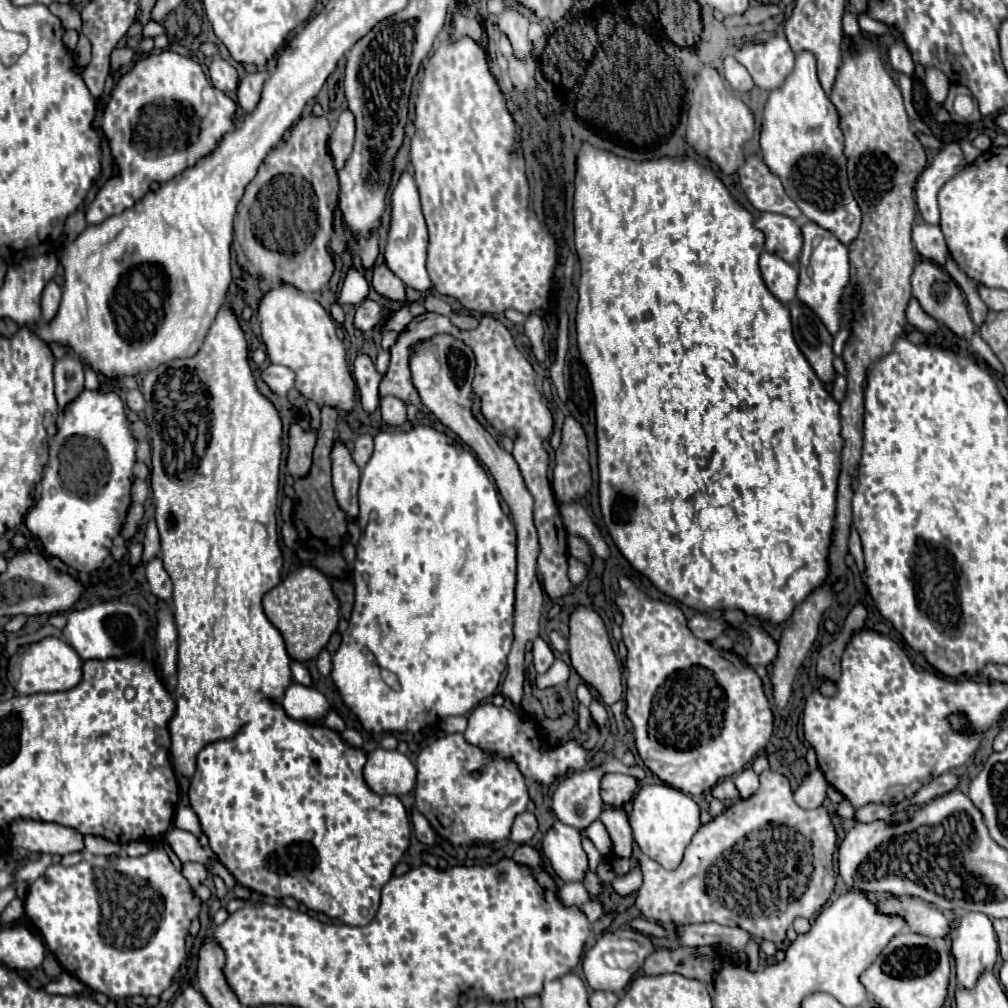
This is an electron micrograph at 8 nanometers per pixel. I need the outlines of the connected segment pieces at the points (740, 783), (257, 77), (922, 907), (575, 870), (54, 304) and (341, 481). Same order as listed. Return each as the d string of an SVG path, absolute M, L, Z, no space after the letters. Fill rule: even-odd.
M751 768L749 770L743 770L741 774L735 774L733 776L733 782L735 782L741 798L753 796L757 792L757 788L759 788L759 776L755 776L755 772Z
M255 72L255 74L247 74L245 78L239 80L239 88L237 88L237 96L239 96L239 106L249 114L257 102L259 102L259 94L261 94L261 88L263 88L263 82L265 82L265 76L263 72Z
M889 898L889 900L881 900L879 908L887 910L887 914L903 914L911 930L917 934L923 934L929 938L945 938L949 934L947 916L939 908L933 908L923 900Z
M555 820L555 824L547 830L543 838L541 850L563 882L583 880L587 872L587 856L581 848L581 836L575 828Z
M51 280L45 290L43 290L43 298L41 298L41 310L43 310L43 320L51 322L59 310L59 302L61 302L61 288Z
M337 442L333 452L333 488L335 488L335 498L341 506L341 510L347 514L349 520L357 522L359 518L359 504L357 504L357 490L359 490L359 478L361 470L353 462L349 450Z

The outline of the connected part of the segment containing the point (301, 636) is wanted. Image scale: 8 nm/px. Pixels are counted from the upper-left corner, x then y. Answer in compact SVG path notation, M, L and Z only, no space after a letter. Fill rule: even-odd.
M313 566L297 568L279 586L267 592L263 608L271 624L281 632L289 656L299 662L317 658L339 624L339 600L331 588L331 580Z

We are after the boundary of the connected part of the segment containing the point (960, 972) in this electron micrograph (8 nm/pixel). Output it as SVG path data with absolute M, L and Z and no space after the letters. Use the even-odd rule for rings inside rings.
M967 912L953 934L953 956L957 982L965 988L975 986L983 970L991 970L999 956L999 942L993 922L983 912Z

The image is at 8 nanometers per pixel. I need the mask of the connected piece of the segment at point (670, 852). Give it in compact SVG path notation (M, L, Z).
M643 784L637 790L637 794L633 796L629 822L631 822L635 842L639 844L641 852L667 870L675 870L681 864L685 848L689 846L691 838L701 826L699 806L693 802L693 798L665 784L655 784L655 786Z

